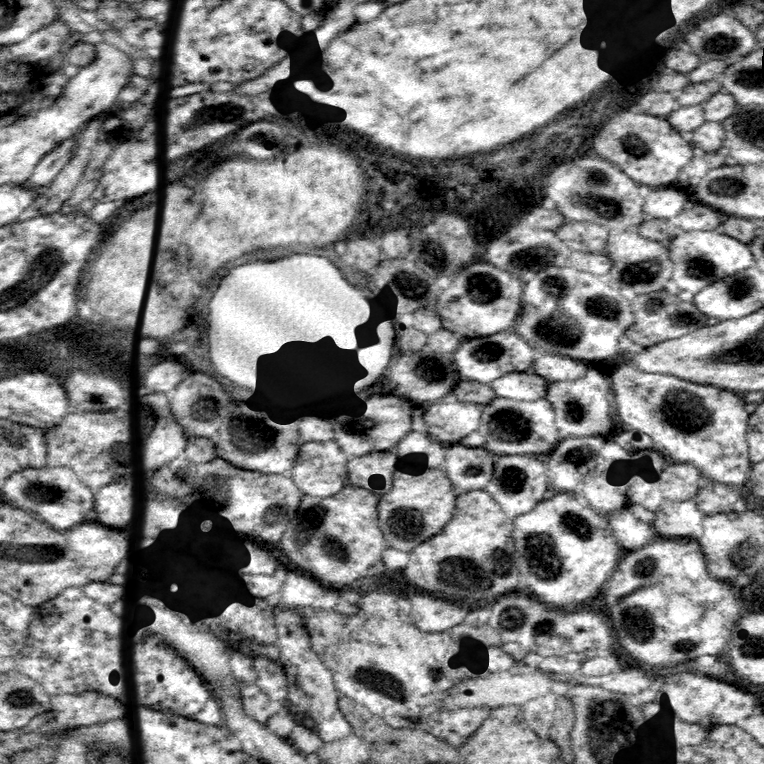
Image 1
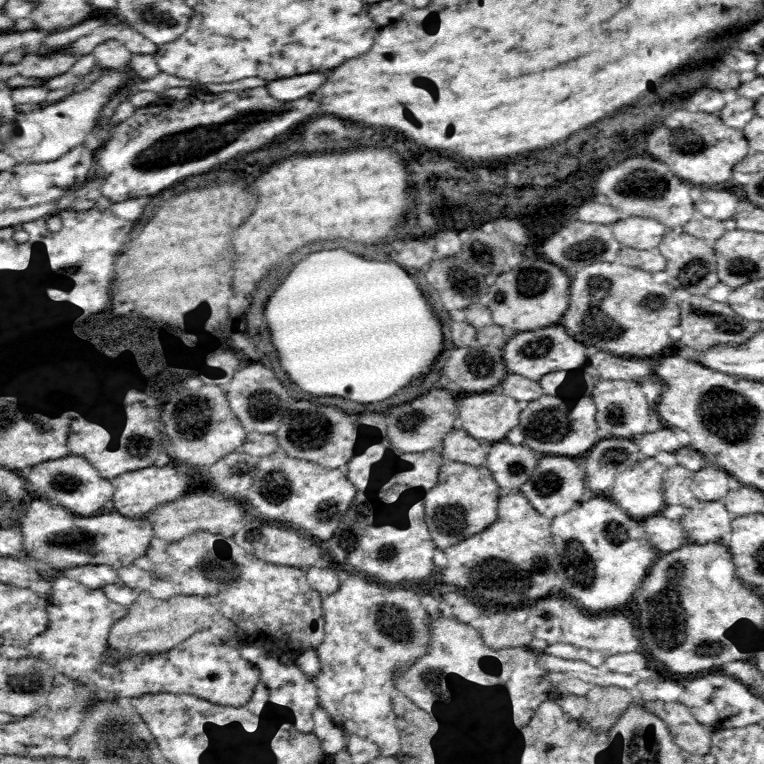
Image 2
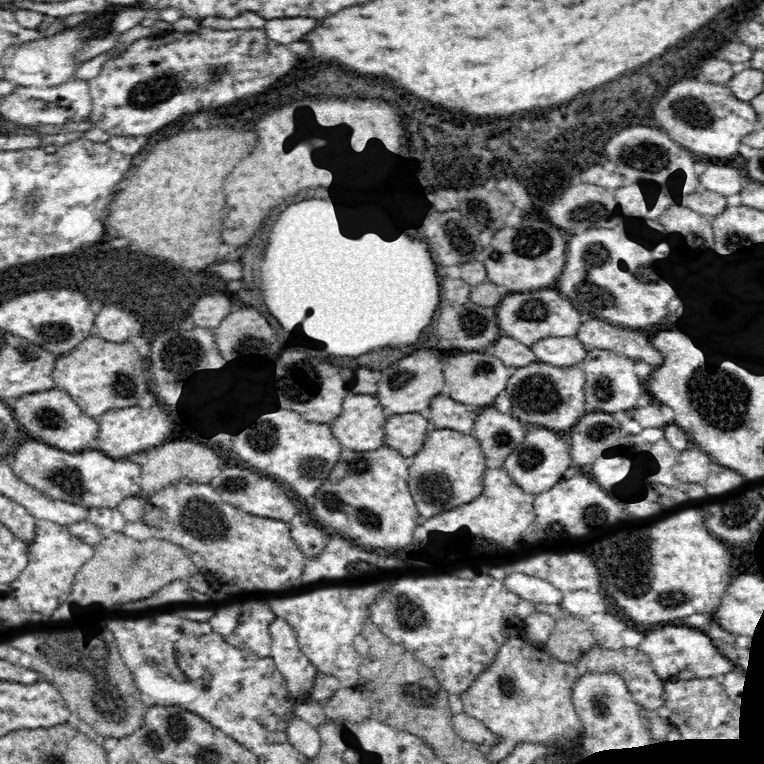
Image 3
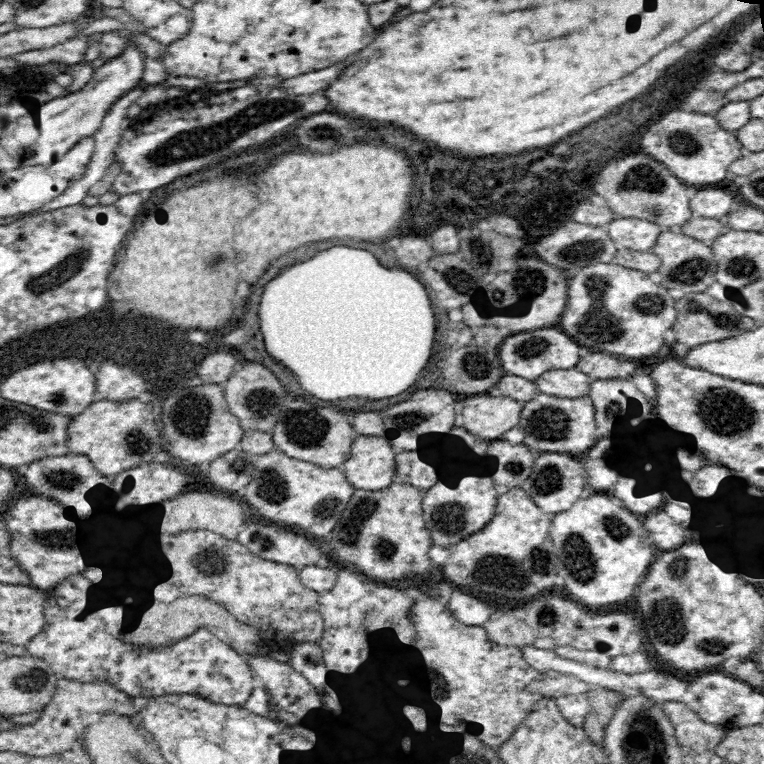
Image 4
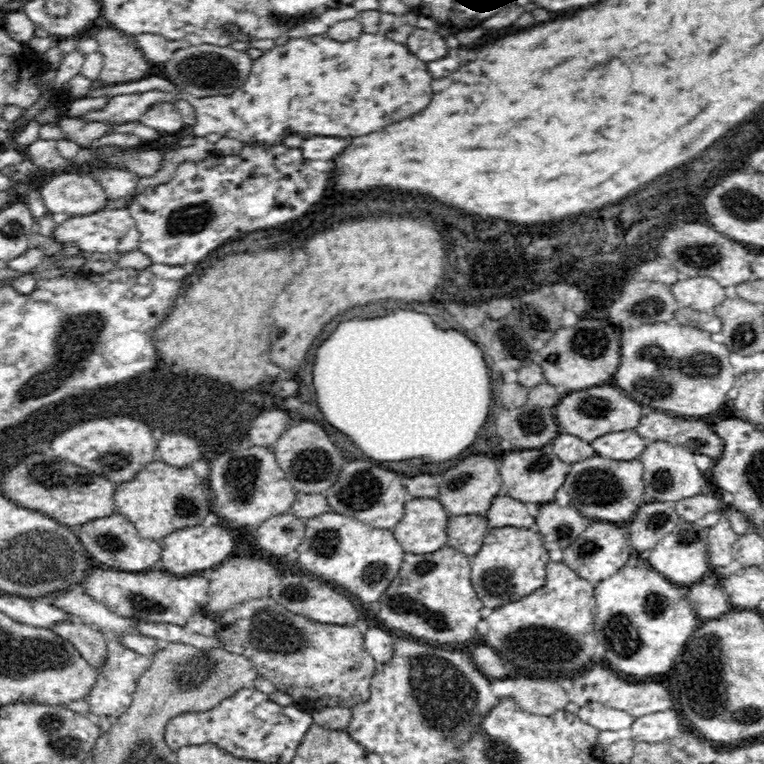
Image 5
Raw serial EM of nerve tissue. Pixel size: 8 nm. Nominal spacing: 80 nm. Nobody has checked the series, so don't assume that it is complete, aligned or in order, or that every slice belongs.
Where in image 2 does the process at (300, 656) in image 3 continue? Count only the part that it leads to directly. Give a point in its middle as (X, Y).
(331, 737)

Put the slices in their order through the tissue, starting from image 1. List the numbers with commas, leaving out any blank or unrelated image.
1, 4, 2, 3, 5

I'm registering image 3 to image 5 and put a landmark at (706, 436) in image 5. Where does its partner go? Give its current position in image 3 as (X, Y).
(650, 348)

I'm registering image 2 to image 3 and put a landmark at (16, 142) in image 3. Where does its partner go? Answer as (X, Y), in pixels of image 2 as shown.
(17, 217)

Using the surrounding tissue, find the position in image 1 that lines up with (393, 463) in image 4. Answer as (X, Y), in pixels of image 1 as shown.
(347, 470)

